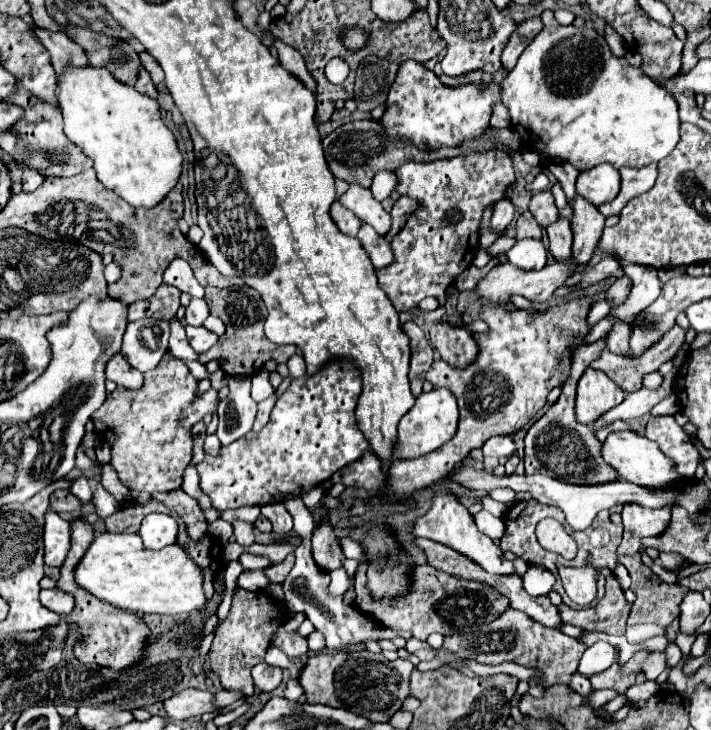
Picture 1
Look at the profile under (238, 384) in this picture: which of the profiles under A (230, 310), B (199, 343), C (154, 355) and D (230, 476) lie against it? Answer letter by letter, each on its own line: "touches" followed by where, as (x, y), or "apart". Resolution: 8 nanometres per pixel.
A: touches (240, 375)
B: apart
C: apart
D: touches (235, 441)

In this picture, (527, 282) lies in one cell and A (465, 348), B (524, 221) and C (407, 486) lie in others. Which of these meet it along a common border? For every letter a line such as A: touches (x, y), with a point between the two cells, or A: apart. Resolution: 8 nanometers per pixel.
A: apart
B: apart
C: touches (496, 303)

